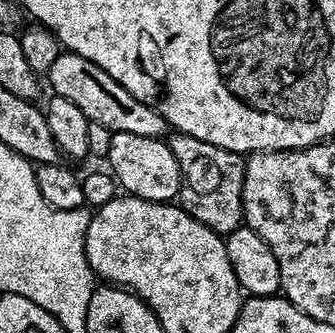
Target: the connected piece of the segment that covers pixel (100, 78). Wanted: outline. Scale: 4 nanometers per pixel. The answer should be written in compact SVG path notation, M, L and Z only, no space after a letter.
M64 50L58 58L54 58L54 66L50 66L46 74L46 84L52 87L51 91L55 95L74 102L74 106L78 106L78 110L82 110L89 121L102 122L102 126L106 126L112 133L125 132L142 134L146 138L160 138L169 131L168 121L157 114L155 108L134 98L134 94L130 94L126 86L114 82L114 78L110 78L102 66L73 52Z

